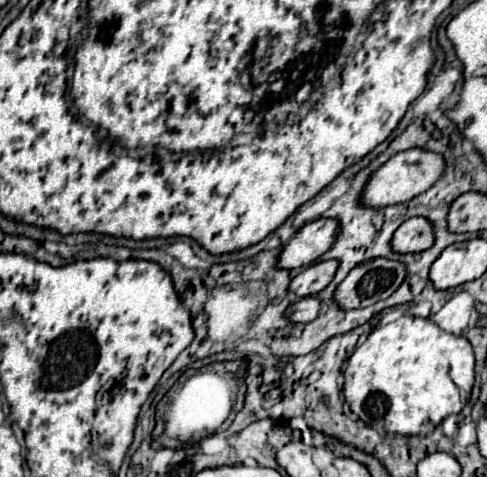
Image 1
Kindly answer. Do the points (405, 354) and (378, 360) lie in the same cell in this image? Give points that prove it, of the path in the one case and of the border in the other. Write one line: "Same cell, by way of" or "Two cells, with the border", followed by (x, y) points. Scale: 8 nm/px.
Same cell, by way of (391, 355)

